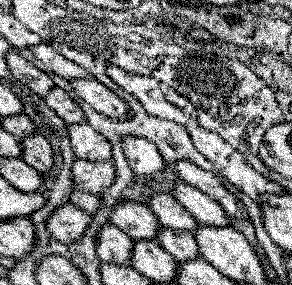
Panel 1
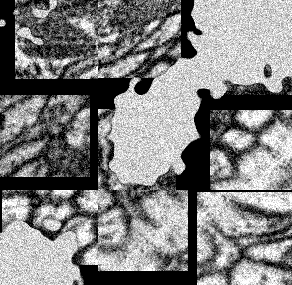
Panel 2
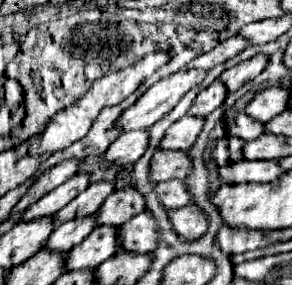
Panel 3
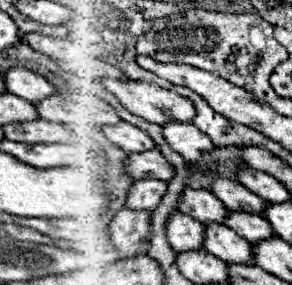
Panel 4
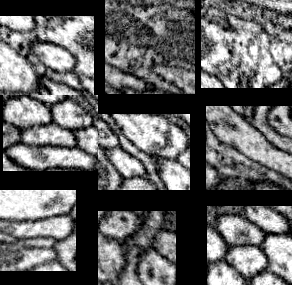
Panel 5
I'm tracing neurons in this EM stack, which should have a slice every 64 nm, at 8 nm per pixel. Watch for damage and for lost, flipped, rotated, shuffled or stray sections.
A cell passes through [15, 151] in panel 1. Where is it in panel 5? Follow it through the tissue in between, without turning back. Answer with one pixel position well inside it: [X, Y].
[56, 136]

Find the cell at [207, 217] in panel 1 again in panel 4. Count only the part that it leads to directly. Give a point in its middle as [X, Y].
[265, 186]

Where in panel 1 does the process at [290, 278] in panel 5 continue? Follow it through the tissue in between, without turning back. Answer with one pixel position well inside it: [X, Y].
[225, 249]

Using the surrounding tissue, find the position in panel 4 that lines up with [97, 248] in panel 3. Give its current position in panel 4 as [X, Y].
[210, 236]

